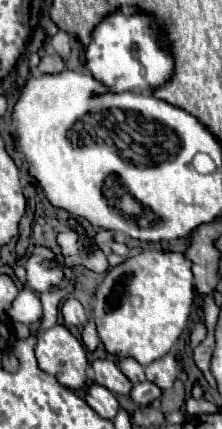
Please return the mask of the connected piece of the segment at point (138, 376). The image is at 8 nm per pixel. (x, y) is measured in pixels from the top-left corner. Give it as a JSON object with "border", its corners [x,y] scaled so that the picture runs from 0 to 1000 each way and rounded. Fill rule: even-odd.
{"border":[[[541,834],[532,858],[595,886],[595,890],[649,890],[649,858],[604,834]]]}

